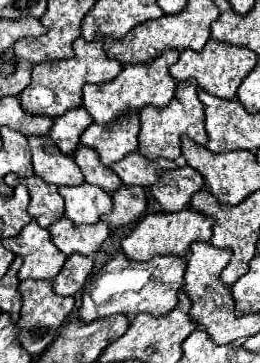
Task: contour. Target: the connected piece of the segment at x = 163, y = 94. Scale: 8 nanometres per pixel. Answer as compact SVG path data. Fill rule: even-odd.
M168 49L150 63L124 63L122 71L116 79L108 83L96 83L96 85L86 85L82 91L82 105L86 111L94 117L96 123L108 123L114 121L118 115L122 115L126 109L138 111L144 105L156 105L164 107L168 101L174 97L176 81L170 77L168 67L176 63L180 57L180 51Z

